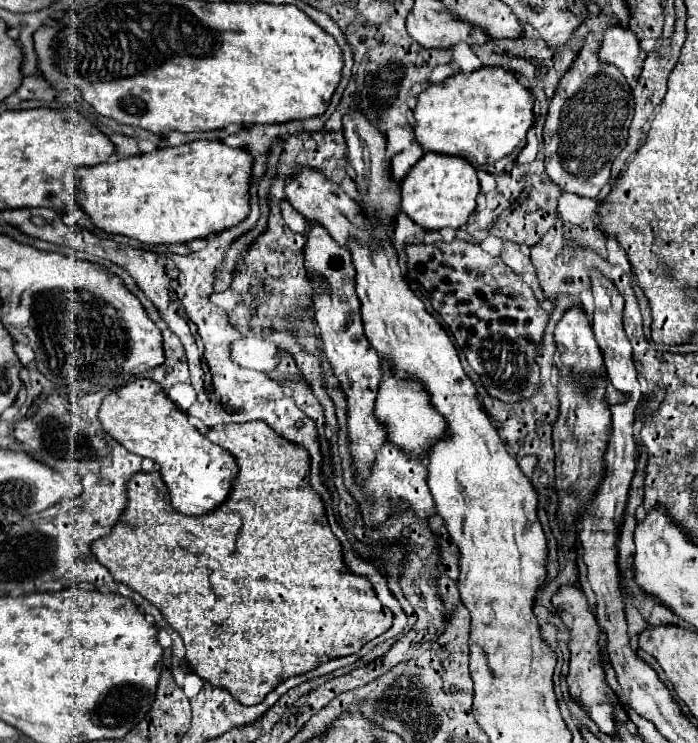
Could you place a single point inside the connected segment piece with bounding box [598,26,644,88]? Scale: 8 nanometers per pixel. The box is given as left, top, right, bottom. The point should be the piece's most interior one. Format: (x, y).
(619, 47)

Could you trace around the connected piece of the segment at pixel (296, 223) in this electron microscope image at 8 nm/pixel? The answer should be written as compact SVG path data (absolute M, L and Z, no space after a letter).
M282 200L282 202L280 202L280 210L282 210L284 224L286 224L292 232L306 232L306 218L304 218L298 210L290 208L288 200Z

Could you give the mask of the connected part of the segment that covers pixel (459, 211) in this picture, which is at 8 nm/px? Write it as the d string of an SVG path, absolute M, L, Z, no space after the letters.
M426 152L412 170L402 180L402 210L422 228L440 230L440 228L460 228L466 224L468 216L476 208L476 196L480 192L480 184L476 178L476 170L470 162L458 156L442 156L436 152Z

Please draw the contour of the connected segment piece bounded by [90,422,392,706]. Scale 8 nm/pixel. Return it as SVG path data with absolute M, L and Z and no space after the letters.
M262 422L214 426L206 434L206 438L214 444L222 446L224 450L228 450L238 464L238 476L232 482L232 490L230 490L228 498L218 508L214 508L202 516L180 514L180 512L172 510L168 489L160 478L160 474L158 472L150 472L150 474L138 472L126 484L128 506L126 506L124 514L118 518L112 532L104 538L98 538L90 548L92 548L92 554L96 556L96 560L110 570L110 574L114 576L116 582L130 586L134 592L138 592L150 604L154 604L162 612L164 620L182 636L184 646L186 646L186 662L196 676L200 676L204 682L208 682L212 686L228 690L244 706L254 706L254 704L262 702L266 698L266 694L270 690L274 690L274 686L278 686L282 680L286 680L294 674L306 674L332 658L356 654L366 642L374 640L376 636L380 636L382 632L386 632L392 626L392 612L380 604L380 600L374 594L372 584L366 578L354 576L346 570L346 566L342 562L340 542L336 540L336 536L332 534L332 530L328 526L322 500L308 484L310 466L308 466L308 452L304 448L286 444L286 440L282 436L278 436L272 428L268 428Z

